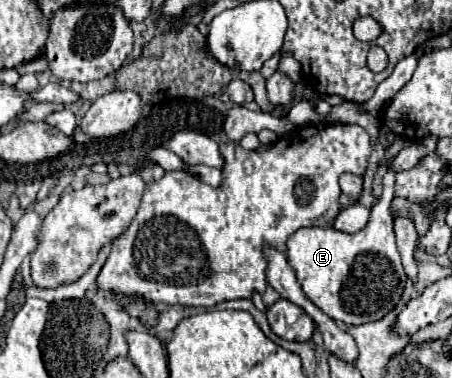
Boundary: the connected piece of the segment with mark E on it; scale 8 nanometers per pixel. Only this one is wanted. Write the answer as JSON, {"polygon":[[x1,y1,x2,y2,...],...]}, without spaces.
{"polygon":[[385,173,383,177,383,197,373,205,367,225,357,233,341,233,333,227,307,227,299,229,291,239,287,241,287,261,297,273,297,279,301,281,301,287,305,295,329,317,335,321,341,321,345,325,363,325,383,319,389,311,395,309,399,303,403,289,405,289,405,269,401,265,401,255,395,243,395,231,393,231,393,217,389,213,389,205,393,199,393,185,395,175]]}

